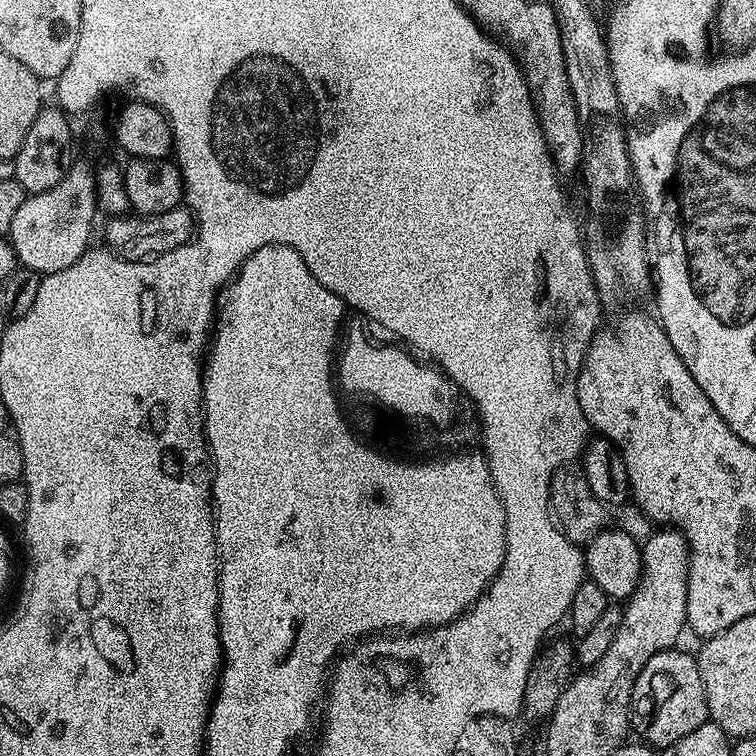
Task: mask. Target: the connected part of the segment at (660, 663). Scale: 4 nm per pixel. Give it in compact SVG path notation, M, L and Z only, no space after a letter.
M675 647L654 654L654 658L642 666L642 674L638 674L632 687L631 727L645 745L656 750L669 748L678 742L678 738L690 734L690 730L698 730L698 726L710 720L706 690L702 686L696 656L680 651L679 647Z

